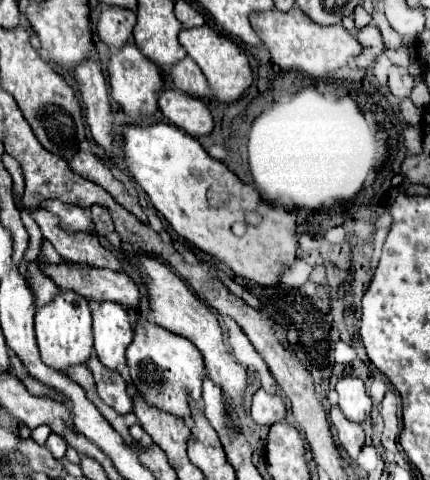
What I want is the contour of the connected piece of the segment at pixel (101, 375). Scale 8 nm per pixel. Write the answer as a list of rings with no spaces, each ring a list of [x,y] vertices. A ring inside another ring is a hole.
[[[92,354],[90,362],[86,362],[86,366],[92,370],[94,374],[94,382],[98,388],[98,396],[112,406],[118,414],[130,414],[134,408],[134,400],[128,394],[128,386],[124,382],[124,378],[118,372],[112,372],[108,368],[104,368],[98,360],[96,354]]]

